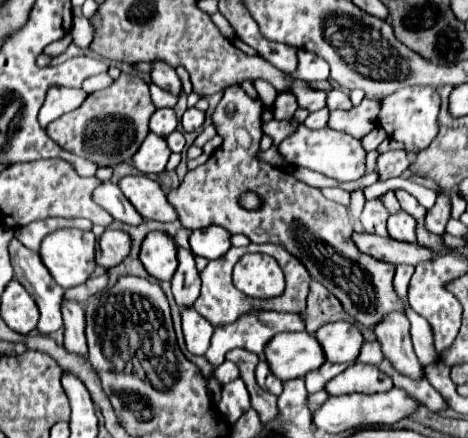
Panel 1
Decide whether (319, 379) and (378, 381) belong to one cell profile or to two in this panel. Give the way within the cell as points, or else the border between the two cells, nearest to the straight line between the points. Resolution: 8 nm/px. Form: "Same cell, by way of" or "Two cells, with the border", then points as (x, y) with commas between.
Two cells, with the border (325, 390), (325, 387), (337, 375), (340, 375), (343, 371), (345, 371), (348, 365)

